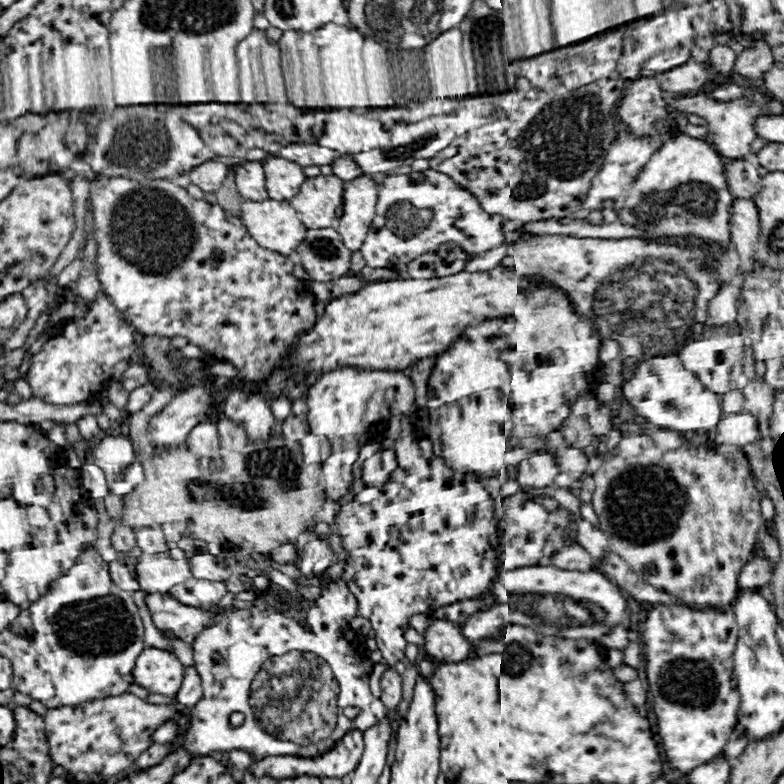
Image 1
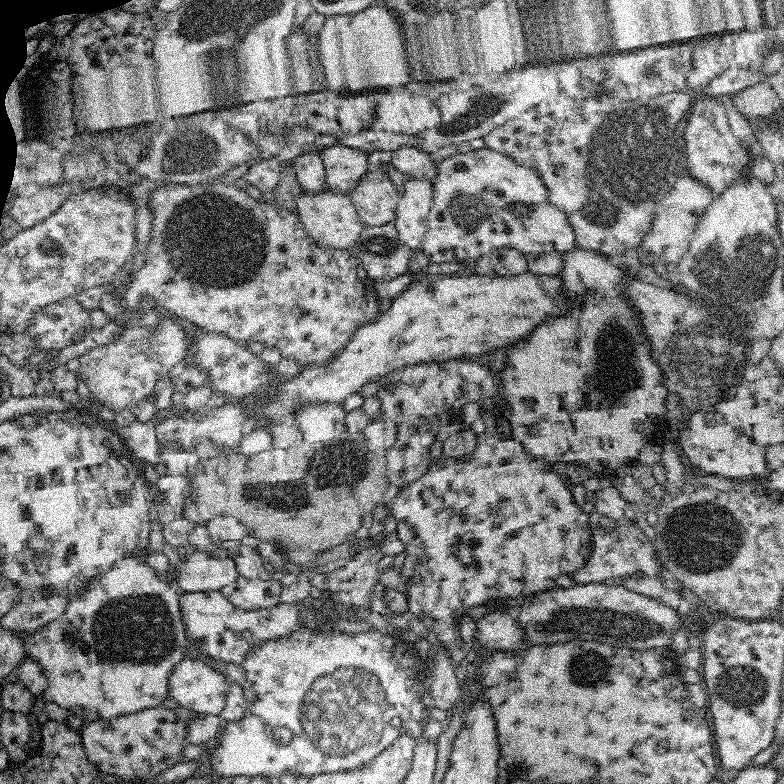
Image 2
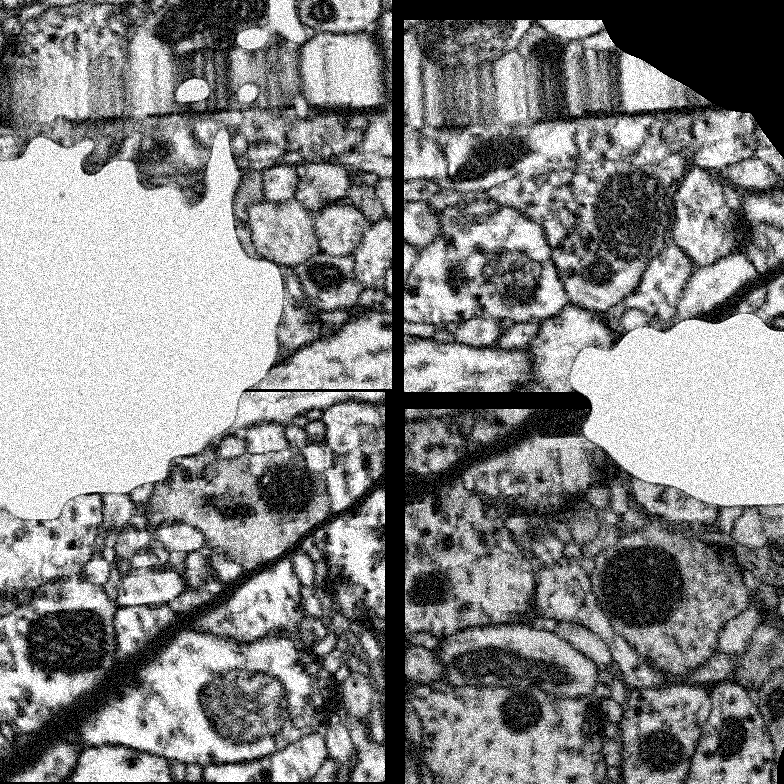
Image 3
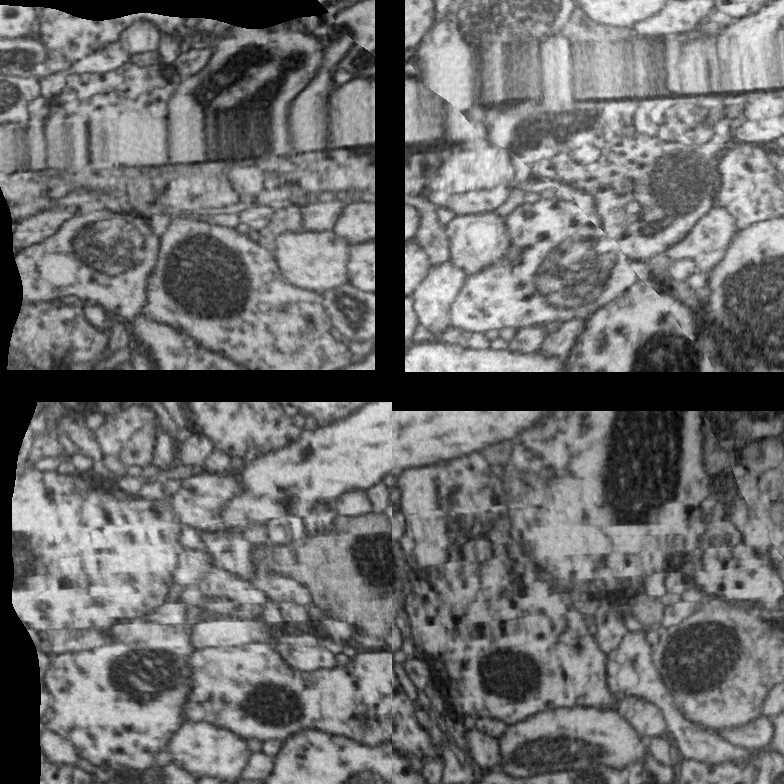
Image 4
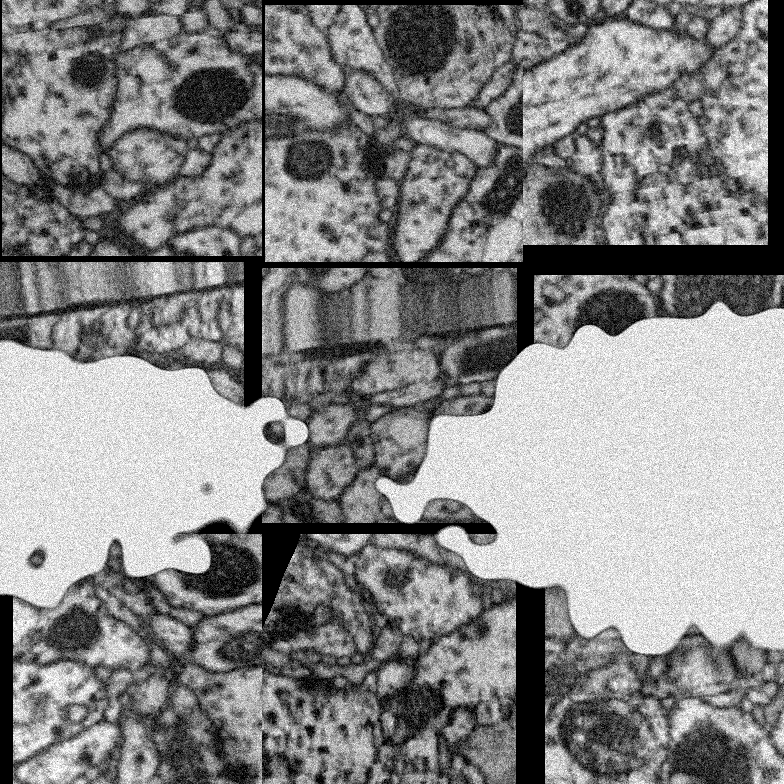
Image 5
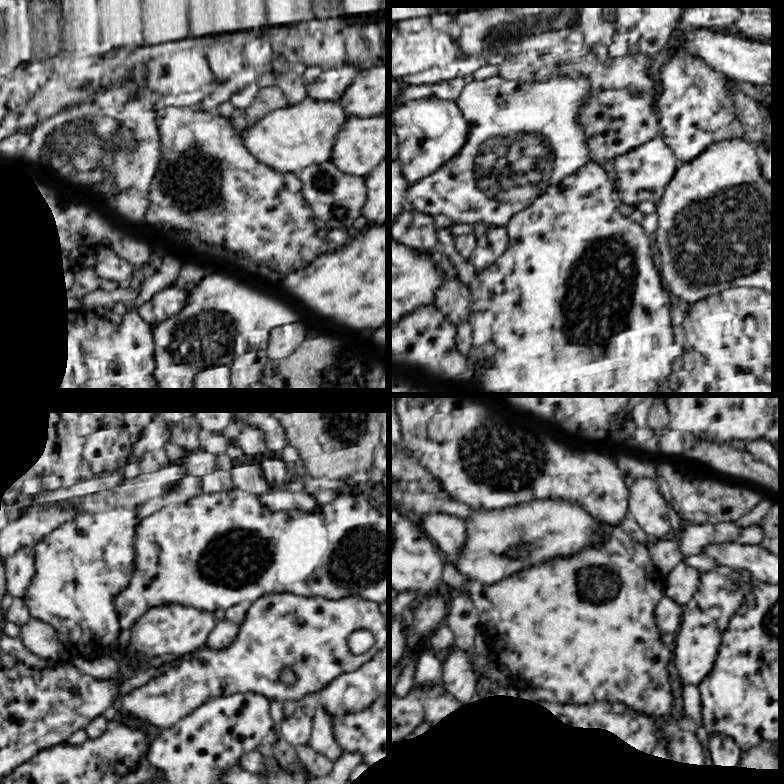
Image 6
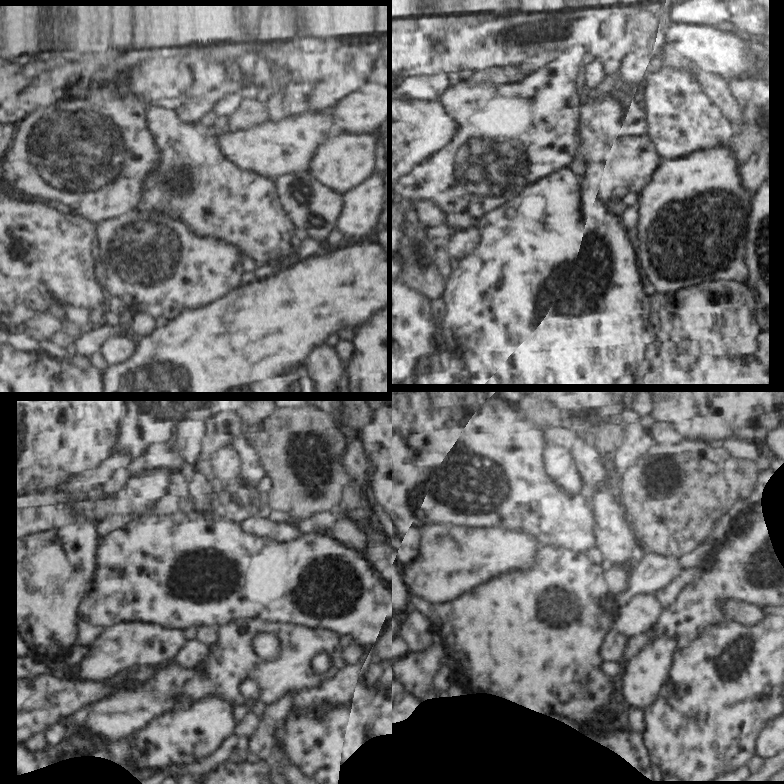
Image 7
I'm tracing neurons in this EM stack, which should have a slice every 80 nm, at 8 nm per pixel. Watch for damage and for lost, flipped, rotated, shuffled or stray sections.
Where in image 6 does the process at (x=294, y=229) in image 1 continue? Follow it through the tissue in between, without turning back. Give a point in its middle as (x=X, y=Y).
(x=290, y=139)

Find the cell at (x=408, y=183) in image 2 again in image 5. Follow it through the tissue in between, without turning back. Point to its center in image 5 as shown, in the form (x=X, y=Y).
(x=361, y=503)

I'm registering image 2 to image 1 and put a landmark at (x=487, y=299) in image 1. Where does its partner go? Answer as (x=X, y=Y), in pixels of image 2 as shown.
(x=560, y=304)

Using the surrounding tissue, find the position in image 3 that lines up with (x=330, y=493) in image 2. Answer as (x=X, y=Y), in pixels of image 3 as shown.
(x=277, y=504)

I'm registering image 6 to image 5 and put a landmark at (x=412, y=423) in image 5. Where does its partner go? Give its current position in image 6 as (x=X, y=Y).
(x=434, y=110)

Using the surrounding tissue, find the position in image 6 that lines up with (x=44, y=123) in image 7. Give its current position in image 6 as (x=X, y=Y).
(x=56, y=133)

